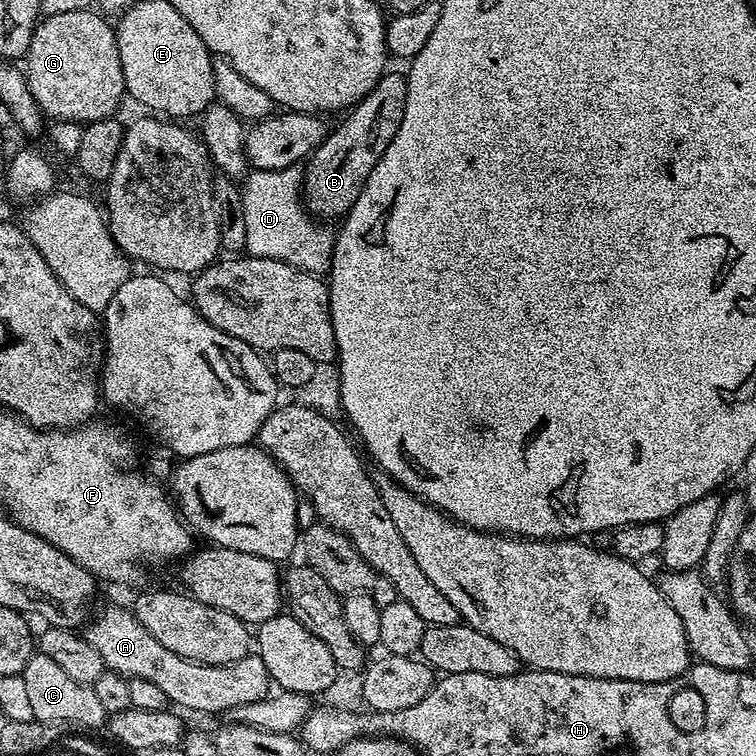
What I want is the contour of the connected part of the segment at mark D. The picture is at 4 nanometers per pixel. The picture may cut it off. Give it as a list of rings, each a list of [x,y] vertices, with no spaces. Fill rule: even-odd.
[[[293,166],[282,172],[249,171],[240,193],[241,214],[245,216],[246,242],[243,251],[249,256],[274,258],[303,272],[327,273],[332,267],[333,229],[319,228],[302,203],[298,181],[302,172]]]

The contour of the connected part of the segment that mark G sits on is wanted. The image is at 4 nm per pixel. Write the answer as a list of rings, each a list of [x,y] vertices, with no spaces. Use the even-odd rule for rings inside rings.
[[[87,8],[86,10],[70,10],[67,14],[44,16],[37,23],[28,47],[26,75],[30,94],[34,94],[34,102],[38,102],[40,111],[49,121],[83,126],[117,115],[116,107],[119,106],[120,99],[125,99],[126,96],[124,75],[122,62],[118,58],[116,29],[111,23],[108,25],[103,18],[105,19],[99,11]]]

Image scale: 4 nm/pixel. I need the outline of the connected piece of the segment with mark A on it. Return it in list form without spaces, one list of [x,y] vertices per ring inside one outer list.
[[[108,608],[96,620],[96,625],[86,638],[102,654],[105,669],[119,672],[125,678],[146,679],[166,694],[173,705],[181,704],[192,712],[220,712],[226,714],[234,706],[263,700],[270,692],[270,681],[266,662],[259,654],[249,654],[233,664],[210,666],[183,660],[174,650],[166,650],[162,642],[154,642],[154,637],[146,634],[135,615],[124,608]]]

